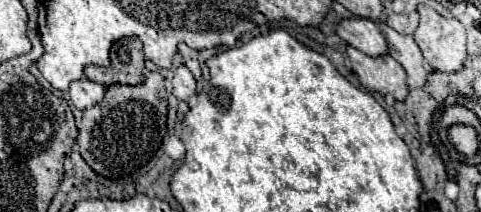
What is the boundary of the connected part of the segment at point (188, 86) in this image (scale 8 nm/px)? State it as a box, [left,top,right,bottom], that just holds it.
[171,66,199,102]

